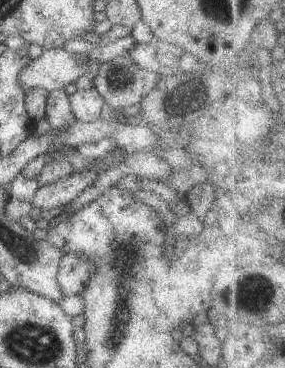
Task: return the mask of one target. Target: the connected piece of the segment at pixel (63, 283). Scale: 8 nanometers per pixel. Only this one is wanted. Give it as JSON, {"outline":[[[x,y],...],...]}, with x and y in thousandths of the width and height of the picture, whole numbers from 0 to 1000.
{"outline":[[[221,693],[204,734],[204,774],[221,802],[284,799],[333,736],[337,728],[309,707],[263,693]]]}

